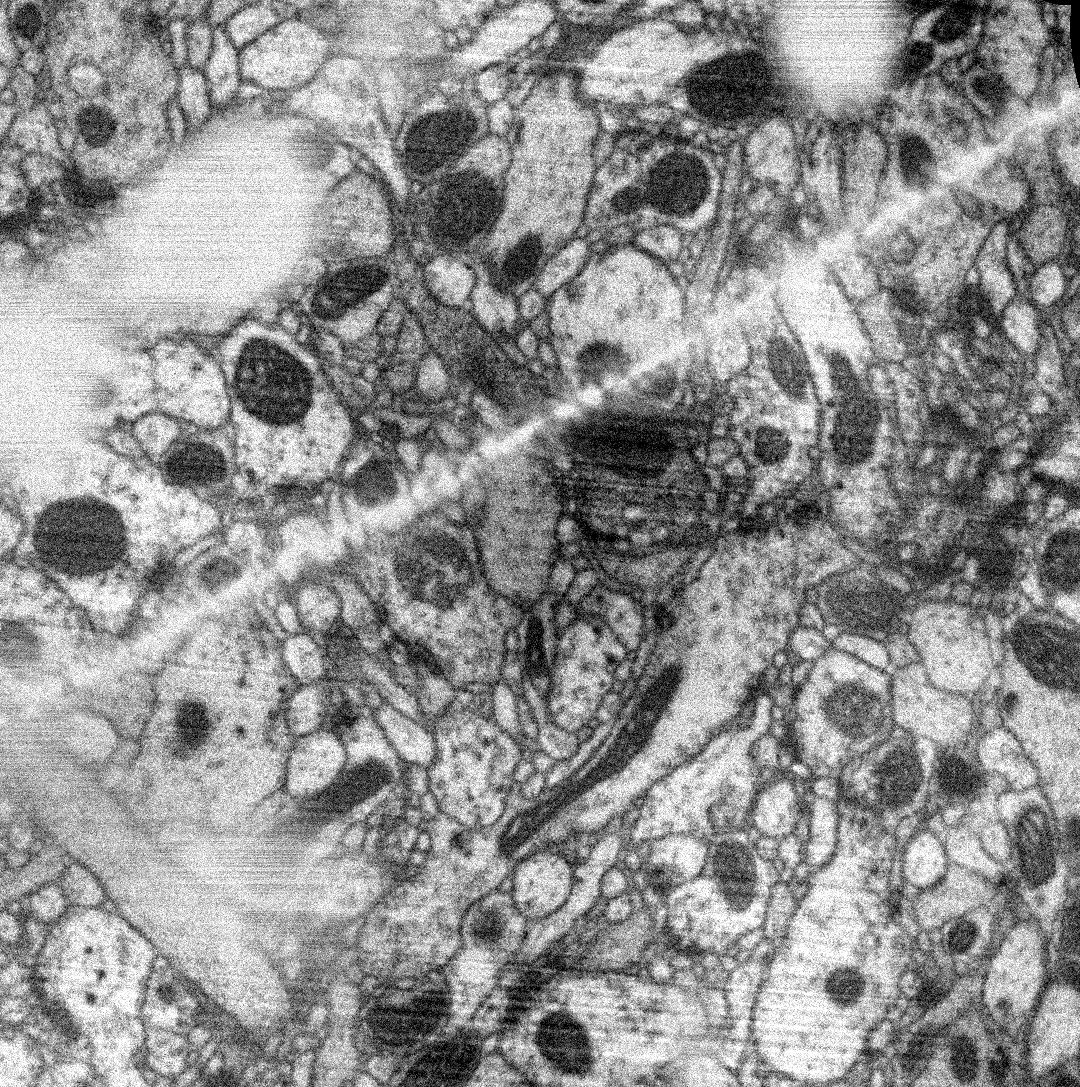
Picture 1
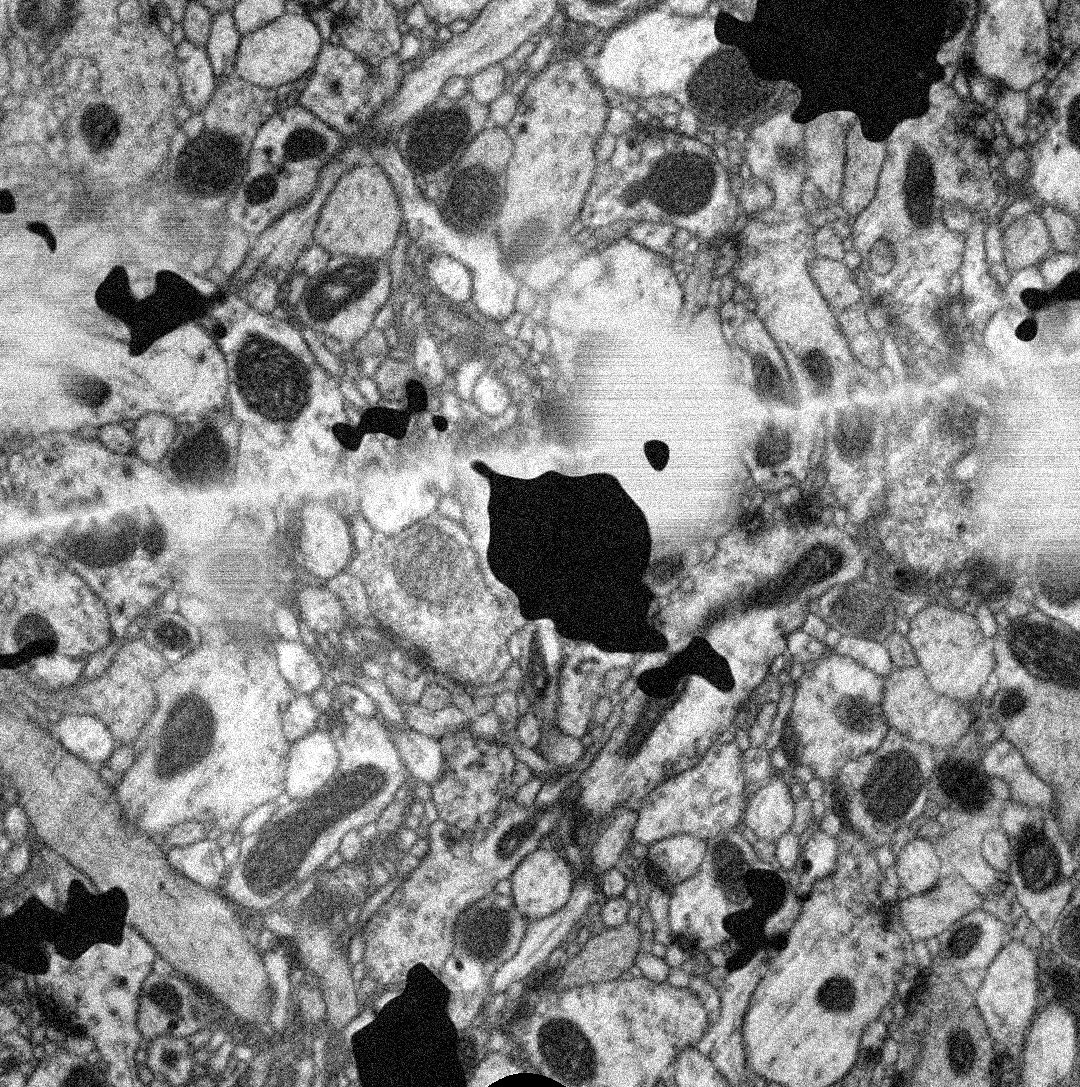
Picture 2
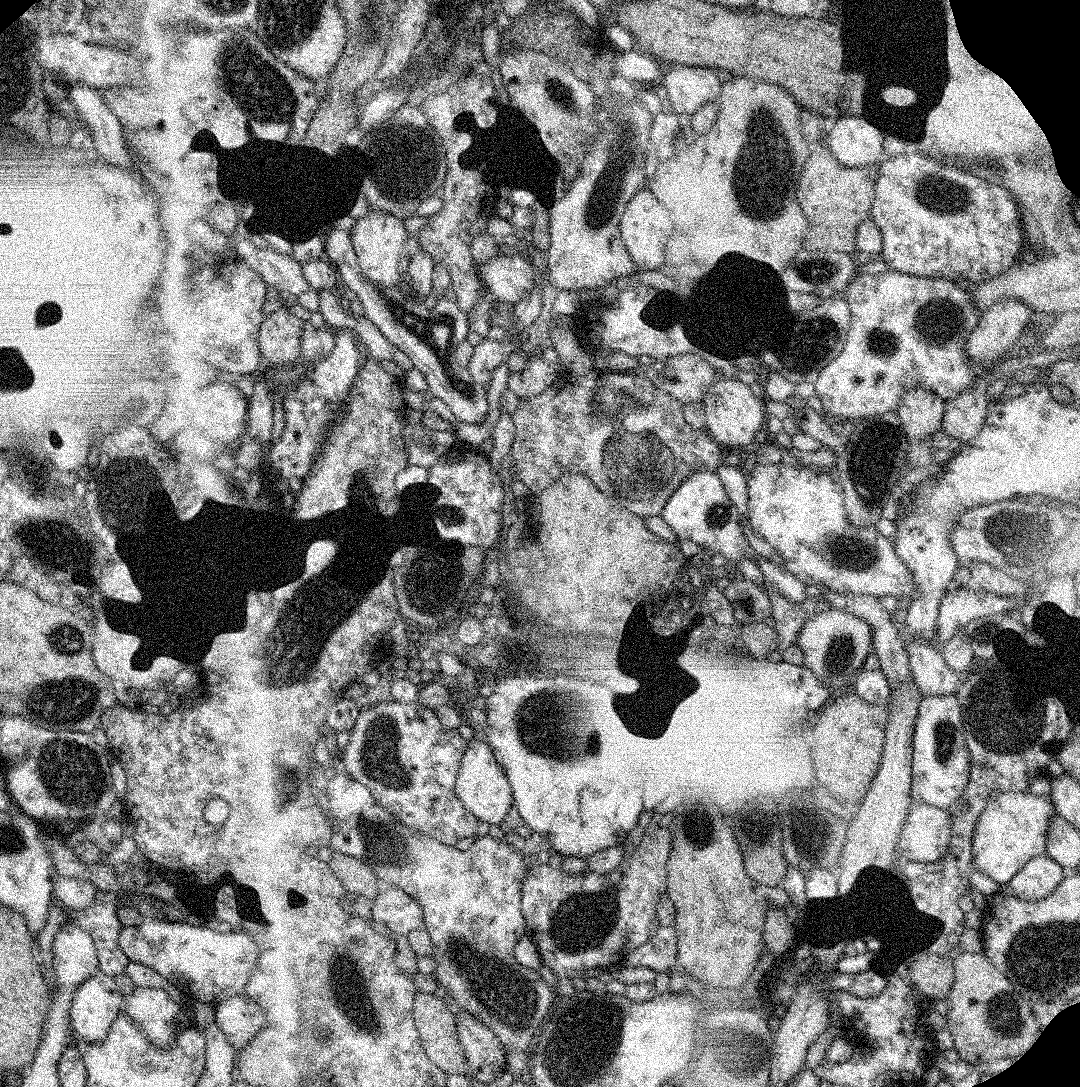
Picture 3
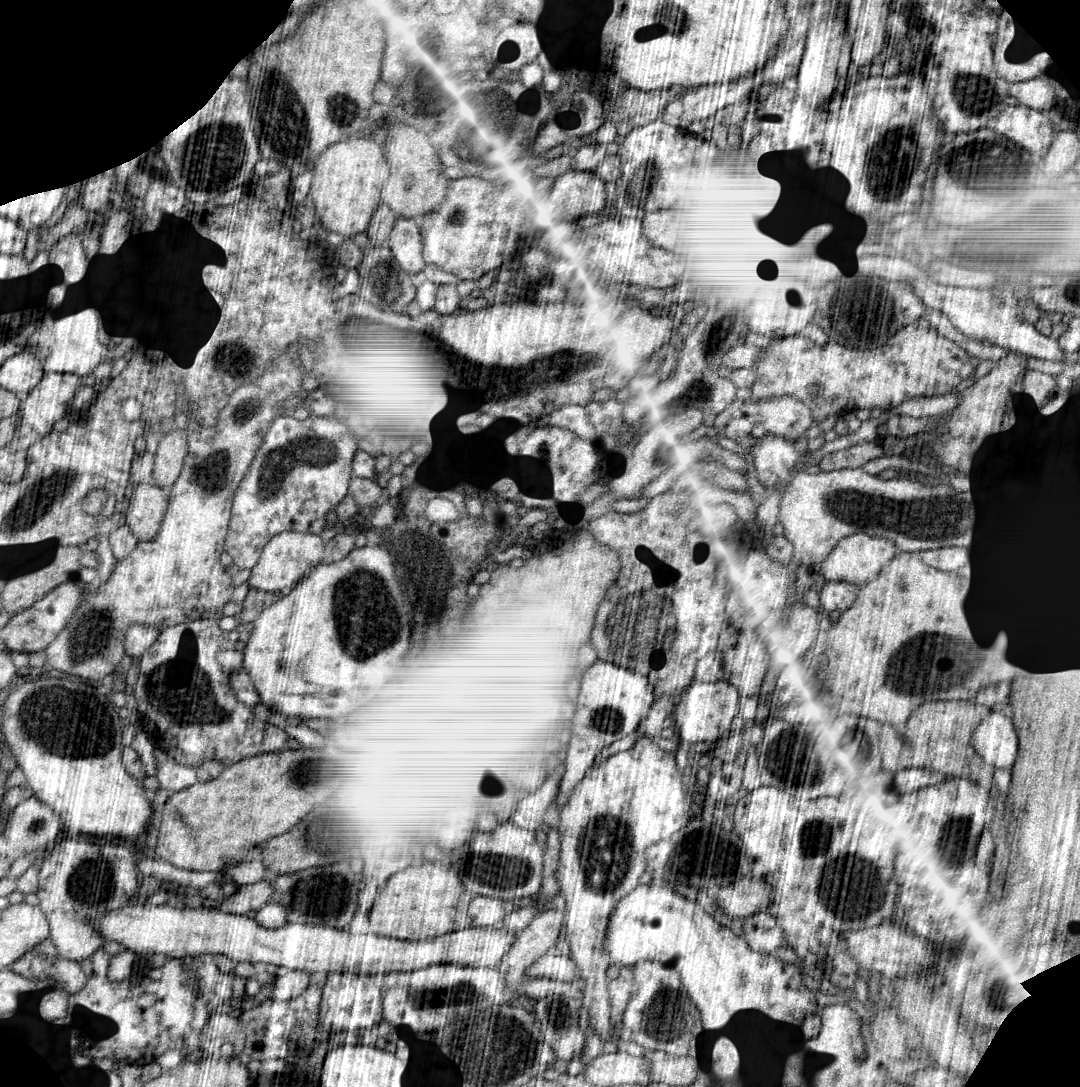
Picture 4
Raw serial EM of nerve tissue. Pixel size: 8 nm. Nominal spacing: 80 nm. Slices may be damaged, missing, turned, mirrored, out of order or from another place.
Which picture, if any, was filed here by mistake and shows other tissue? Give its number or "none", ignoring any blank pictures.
none

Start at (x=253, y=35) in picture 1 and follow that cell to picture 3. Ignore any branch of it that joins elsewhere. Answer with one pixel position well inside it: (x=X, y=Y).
(x=1035, y=880)

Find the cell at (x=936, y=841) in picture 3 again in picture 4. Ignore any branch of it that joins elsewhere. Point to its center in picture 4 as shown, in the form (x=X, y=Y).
(x=347, y=1000)

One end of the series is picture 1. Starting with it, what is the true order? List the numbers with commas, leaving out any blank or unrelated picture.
1, 2, 4, 3

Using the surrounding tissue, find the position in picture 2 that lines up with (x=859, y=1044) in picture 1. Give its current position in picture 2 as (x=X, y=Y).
(x=858, y=1049)

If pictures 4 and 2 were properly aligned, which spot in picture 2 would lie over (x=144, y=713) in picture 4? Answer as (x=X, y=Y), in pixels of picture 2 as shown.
(x=691, y=143)

